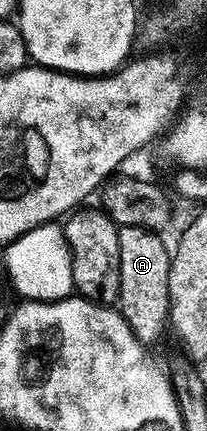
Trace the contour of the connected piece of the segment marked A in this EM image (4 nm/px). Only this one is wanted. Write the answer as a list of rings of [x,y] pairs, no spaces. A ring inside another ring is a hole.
[[[139,226],[118,227],[120,244],[120,280],[116,309],[122,313],[124,320],[141,342],[153,344],[165,330],[168,330],[170,316],[170,293],[168,292],[168,272],[170,271],[171,247],[162,243],[163,235]]]

